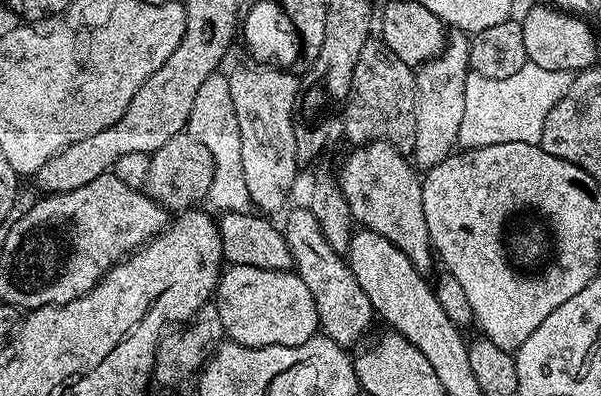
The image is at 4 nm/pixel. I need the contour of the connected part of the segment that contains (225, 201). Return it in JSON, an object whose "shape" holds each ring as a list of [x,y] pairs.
{"shape":[[[215,72],[196,92],[195,103],[186,132],[198,140],[212,156],[213,176],[209,184],[207,203],[211,203],[219,213],[247,213],[252,206],[248,196],[248,186],[244,181],[243,161],[240,160],[240,126],[236,119],[236,108],[232,105],[229,77]]]}

